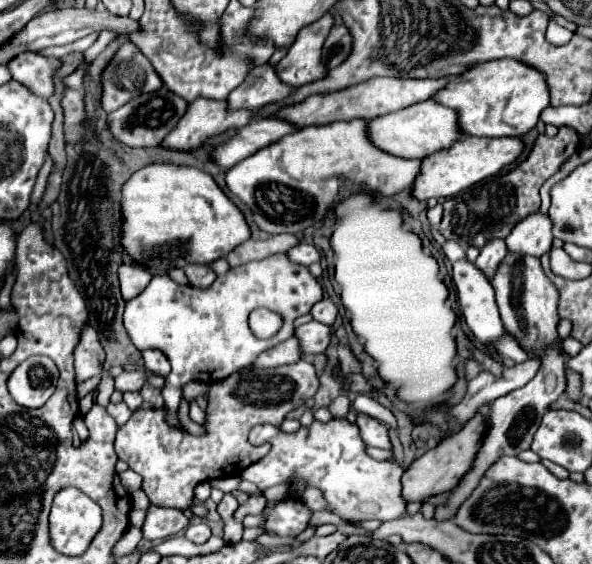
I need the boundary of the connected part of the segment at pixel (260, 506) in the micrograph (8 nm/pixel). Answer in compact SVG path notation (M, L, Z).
M249 497L249 501L235 511L234 519L242 521L247 515L259 515L265 509L265 503L267 503L265 497Z

